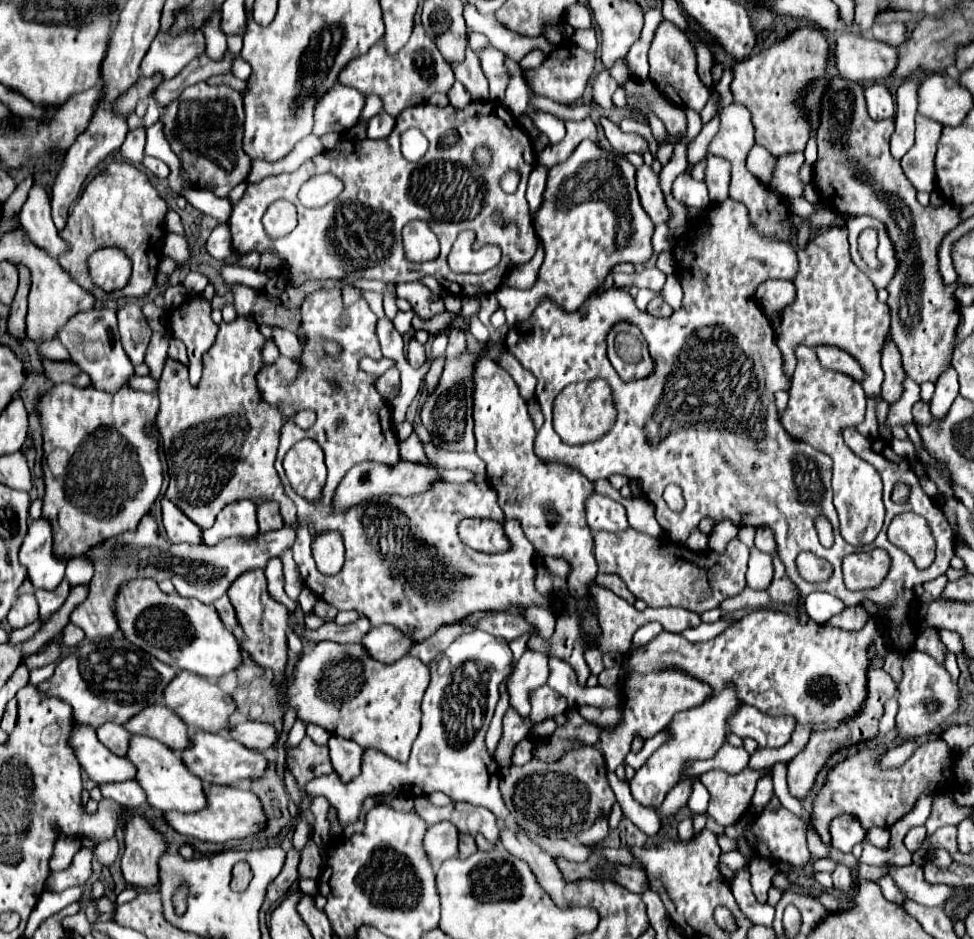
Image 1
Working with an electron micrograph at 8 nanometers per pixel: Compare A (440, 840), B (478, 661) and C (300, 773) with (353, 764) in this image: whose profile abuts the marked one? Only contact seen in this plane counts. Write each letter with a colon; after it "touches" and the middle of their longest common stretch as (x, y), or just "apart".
A: apart
B: touches (354, 776)
C: touches (329, 756)

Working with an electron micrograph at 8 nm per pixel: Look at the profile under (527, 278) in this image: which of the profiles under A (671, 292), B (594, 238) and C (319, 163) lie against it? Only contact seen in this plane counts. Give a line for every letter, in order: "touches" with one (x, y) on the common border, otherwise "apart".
A: apart
B: touches (537, 273)
C: touches (521, 263)

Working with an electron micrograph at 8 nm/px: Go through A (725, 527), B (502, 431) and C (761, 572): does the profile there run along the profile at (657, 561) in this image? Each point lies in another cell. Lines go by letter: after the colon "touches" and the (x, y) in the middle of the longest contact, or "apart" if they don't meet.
A: touches (725, 547)
B: touches (593, 553)
C: touches (746, 568)

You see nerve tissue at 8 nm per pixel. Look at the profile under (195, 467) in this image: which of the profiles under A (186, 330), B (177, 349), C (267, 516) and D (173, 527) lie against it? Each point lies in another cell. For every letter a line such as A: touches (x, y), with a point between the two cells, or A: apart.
A: touches (201, 361)
B: touches (178, 360)
C: touches (278, 507)
D: touches (184, 513)

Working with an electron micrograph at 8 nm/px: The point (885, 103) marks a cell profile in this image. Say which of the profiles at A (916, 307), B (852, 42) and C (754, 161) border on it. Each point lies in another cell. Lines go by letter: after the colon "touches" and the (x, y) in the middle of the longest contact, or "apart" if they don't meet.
A: touches (867, 109)
B: touches (873, 82)
C: apart

